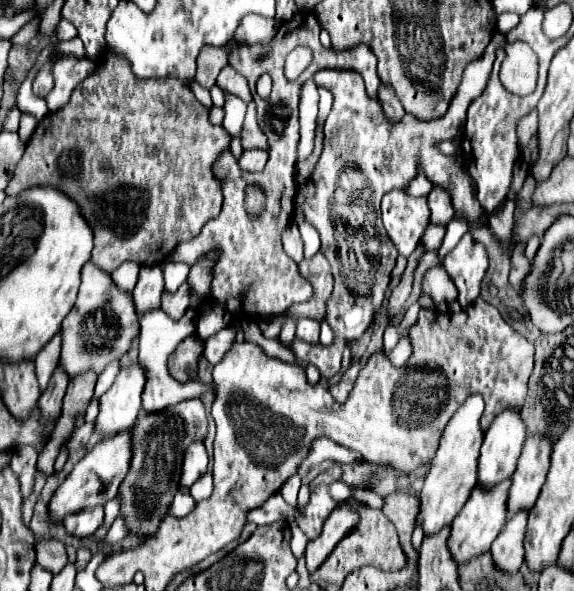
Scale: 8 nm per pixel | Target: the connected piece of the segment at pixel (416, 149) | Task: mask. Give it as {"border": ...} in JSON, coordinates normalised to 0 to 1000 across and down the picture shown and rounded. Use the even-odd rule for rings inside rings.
{"border":[[[862,54],[841,98],[814,112],[800,156],[793,159],[779,193],[754,206],[730,206],[716,193],[706,193],[692,210],[674,203],[660,169],[636,156],[632,132],[618,118],[556,118],[545,129],[549,142],[570,152],[591,152],[591,142],[601,142],[594,149],[598,156],[580,156],[584,169],[577,193],[566,203],[566,250],[556,277],[542,305],[521,318],[514,335],[517,355],[528,359],[531,372],[556,393],[559,426],[580,457],[584,487],[570,508],[566,541],[573,541],[584,575],[580,582],[563,585],[535,582],[514,570],[503,591],[535,616],[556,623],[563,640],[580,640],[594,626],[598,589],[632,569],[671,508],[692,426],[681,406],[674,406],[674,393],[664,376],[660,345],[667,328],[709,318],[713,308],[730,294],[730,284],[737,284],[754,315],[768,315],[786,328],[793,355],[817,369],[821,386],[838,382],[834,365],[841,352],[828,332],[828,311],[810,274],[772,264],[761,254],[761,244],[772,237],[789,237],[796,223],[803,223],[817,176],[838,162],[848,146],[862,102],[862,81],[873,71],[876,58]]]}

